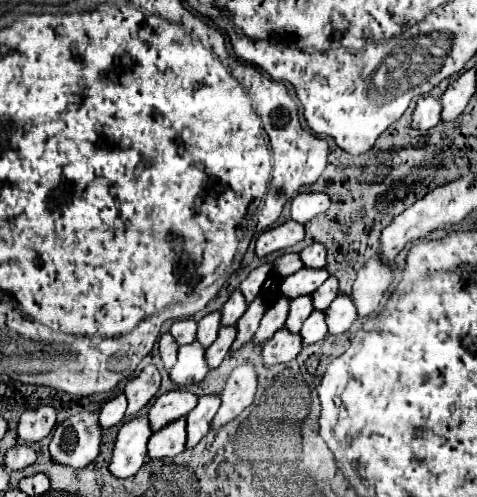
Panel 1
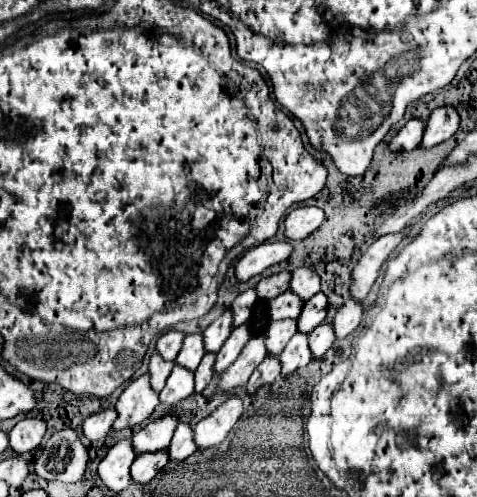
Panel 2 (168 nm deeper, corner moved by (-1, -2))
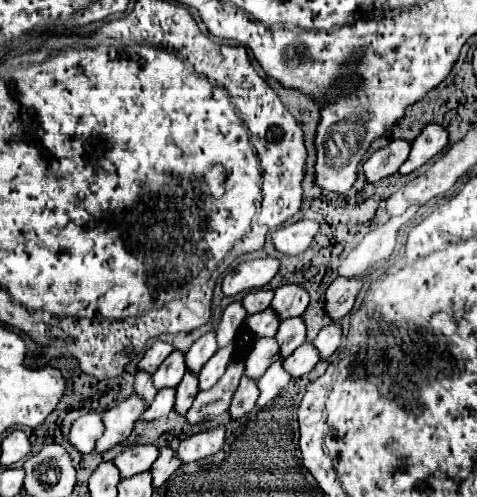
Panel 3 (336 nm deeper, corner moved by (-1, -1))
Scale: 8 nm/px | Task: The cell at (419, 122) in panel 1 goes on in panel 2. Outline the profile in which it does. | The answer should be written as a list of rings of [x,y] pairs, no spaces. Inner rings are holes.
[[[411,118],[401,130],[399,134],[391,140],[389,148],[391,150],[413,150],[421,144],[421,138],[423,138],[423,132],[425,132],[425,122],[423,118]]]

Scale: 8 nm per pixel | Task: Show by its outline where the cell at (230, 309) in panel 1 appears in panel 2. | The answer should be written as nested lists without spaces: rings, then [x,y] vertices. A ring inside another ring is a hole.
[[[225,310],[205,332],[203,332],[203,338],[205,338],[205,350],[207,352],[219,352],[221,344],[229,338],[231,330],[233,330],[233,312],[231,310]]]

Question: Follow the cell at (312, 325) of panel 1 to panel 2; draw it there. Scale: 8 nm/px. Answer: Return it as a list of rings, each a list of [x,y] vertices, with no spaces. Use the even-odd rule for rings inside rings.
[[[297,332],[289,344],[285,346],[285,350],[281,352],[281,364],[283,364],[283,370],[281,370],[281,376],[289,376],[293,374],[297,368],[305,366],[311,362],[311,354],[309,354],[309,334],[301,334]]]

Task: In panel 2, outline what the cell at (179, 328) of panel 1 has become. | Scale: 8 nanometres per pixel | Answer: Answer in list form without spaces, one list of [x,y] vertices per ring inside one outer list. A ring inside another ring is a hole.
[[[169,330],[157,340],[157,350],[165,360],[175,360],[181,352],[181,342],[185,340],[185,332],[181,330]]]

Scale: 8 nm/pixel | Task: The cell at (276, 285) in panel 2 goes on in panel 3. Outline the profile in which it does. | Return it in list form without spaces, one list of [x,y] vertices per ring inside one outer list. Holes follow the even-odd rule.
[[[259,289],[259,291],[247,293],[247,295],[241,299],[241,305],[245,305],[247,315],[253,315],[253,313],[265,311],[265,309],[269,307],[269,301],[271,301],[271,299],[273,299],[273,291]]]

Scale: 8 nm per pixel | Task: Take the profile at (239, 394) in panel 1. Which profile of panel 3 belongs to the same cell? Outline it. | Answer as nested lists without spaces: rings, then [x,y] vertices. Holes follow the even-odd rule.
[[[215,427],[211,431],[205,431],[205,433],[199,433],[199,435],[193,435],[193,437],[187,437],[185,441],[181,441],[179,449],[177,449],[177,457],[181,459],[181,463],[193,463],[193,461],[205,459],[205,457],[217,453],[221,449],[223,441],[225,441],[223,427]]]

